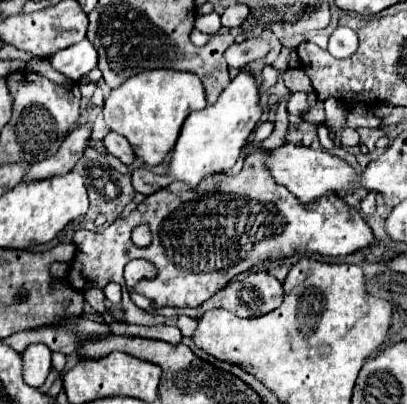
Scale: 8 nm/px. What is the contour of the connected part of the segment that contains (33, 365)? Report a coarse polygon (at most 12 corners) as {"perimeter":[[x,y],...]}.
{"perimeter":[[31,343],[21,353],[23,379],[41,387],[51,371],[51,349]]}

